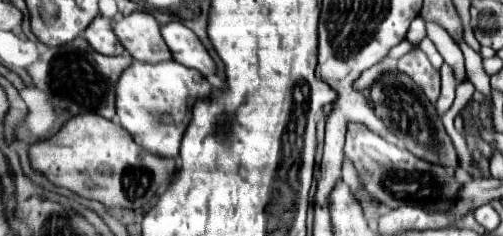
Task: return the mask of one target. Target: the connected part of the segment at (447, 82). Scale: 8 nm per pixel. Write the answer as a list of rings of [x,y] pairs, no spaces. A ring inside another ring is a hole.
[[[445,63],[441,67],[441,97],[437,99],[437,111],[439,113],[445,113],[453,105],[455,87],[457,87],[457,81],[453,77],[453,69]]]

